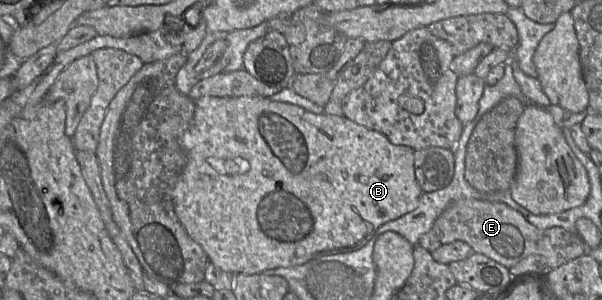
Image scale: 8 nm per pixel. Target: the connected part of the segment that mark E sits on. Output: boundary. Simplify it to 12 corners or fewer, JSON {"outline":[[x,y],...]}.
{"outline":[[451,203],[421,236],[507,269],[530,255],[555,269],[586,254],[577,233],[538,229],[505,203]]}

